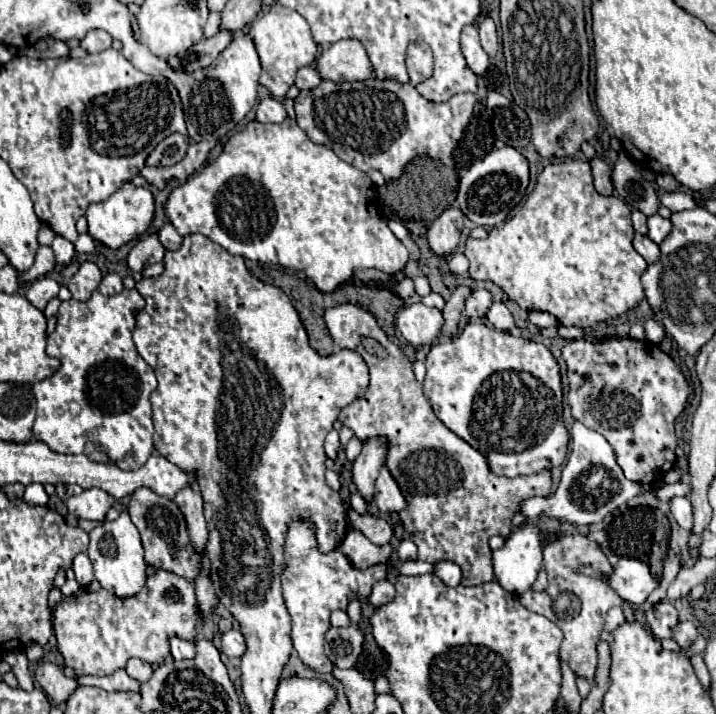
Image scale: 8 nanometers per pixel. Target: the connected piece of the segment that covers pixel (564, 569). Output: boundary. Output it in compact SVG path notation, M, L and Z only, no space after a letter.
M584 535L558 537L556 541L548 543L542 553L544 553L544 571L548 573L548 587L542 593L524 591L520 595L520 603L530 611L548 617L564 631L564 641L560 649L562 661L570 665L576 677L592 681L596 673L596 645L600 641L604 625L604 611L608 611L612 605L622 605L624 601L608 587L606 579L578 575L576 569L582 563L590 563L596 569L606 571L610 569L610 563L606 555L600 551L600 545Z

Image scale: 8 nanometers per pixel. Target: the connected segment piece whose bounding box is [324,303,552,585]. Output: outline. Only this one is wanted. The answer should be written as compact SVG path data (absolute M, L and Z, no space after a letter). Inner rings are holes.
M344 303L326 309L324 321L334 343L340 349L352 349L362 355L370 369L368 391L346 405L338 419L362 441L376 435L386 437L386 467L408 501L410 515L400 515L400 519L418 547L418 559L428 563L452 561L462 569L462 577L466 581L474 579L476 585L494 581L492 551L488 547L490 537L512 533L512 517L520 511L524 499L550 493L550 471L518 475L512 479L492 473L488 459L452 433L434 415L432 405L422 391L422 383L414 377L412 363L404 351L386 337L366 309ZM362 335L374 337L382 347L386 347L390 353L388 359L378 359L376 355L366 353L360 343Z

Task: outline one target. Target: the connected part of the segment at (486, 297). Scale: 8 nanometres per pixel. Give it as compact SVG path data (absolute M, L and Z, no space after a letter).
M476 289L472 295L466 299L466 309L464 315L470 319L484 319L488 313L488 307L492 305L492 295L486 289Z

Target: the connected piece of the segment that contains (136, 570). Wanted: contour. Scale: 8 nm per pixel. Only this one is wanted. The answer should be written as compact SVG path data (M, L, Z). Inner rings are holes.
M126 511L120 513L116 521L98 525L90 531L90 547L88 557L94 565L94 575L98 583L116 597L132 597L144 589L146 583L146 561L144 561L144 547L140 541L140 533L136 525L130 521Z

